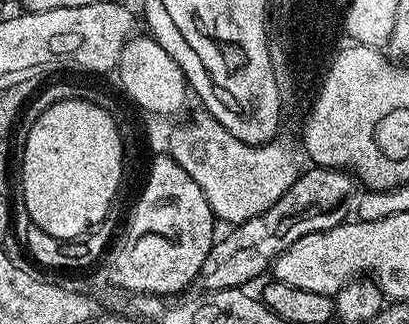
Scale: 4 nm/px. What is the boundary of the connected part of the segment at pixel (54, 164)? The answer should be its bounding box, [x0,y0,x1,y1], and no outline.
[23,100,123,240]

